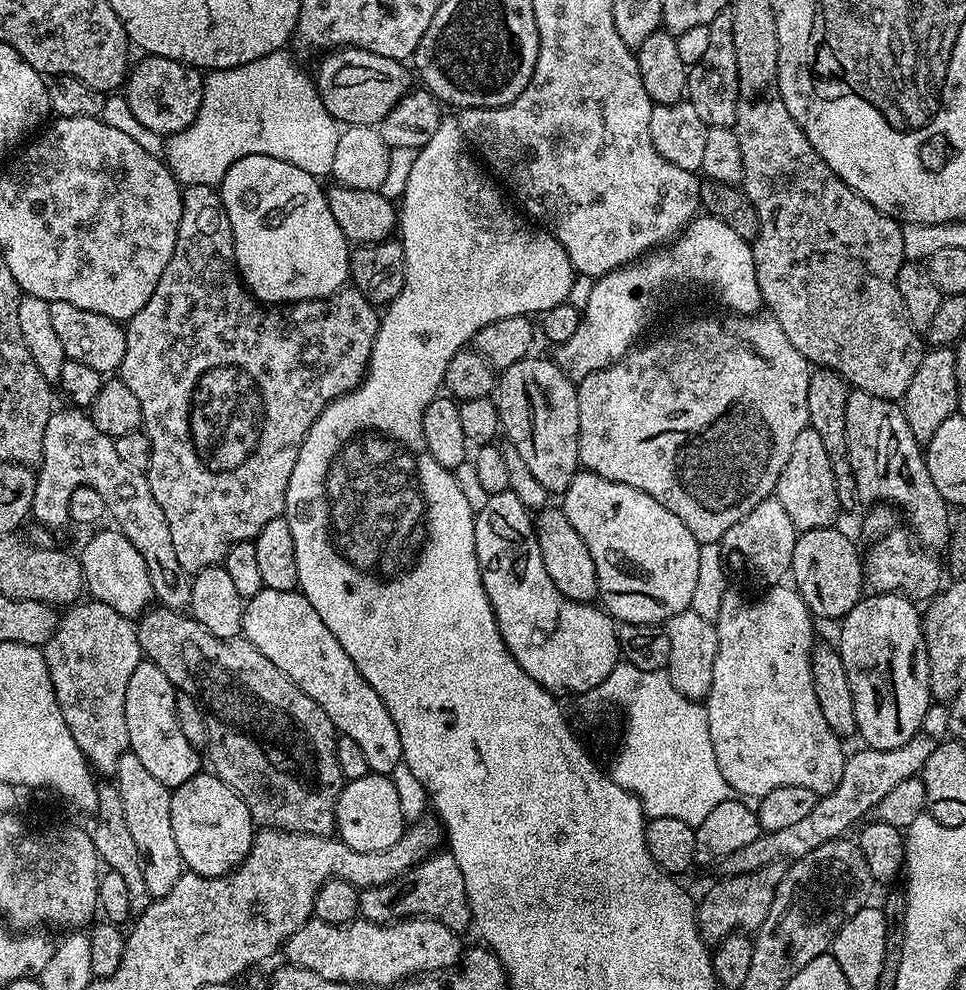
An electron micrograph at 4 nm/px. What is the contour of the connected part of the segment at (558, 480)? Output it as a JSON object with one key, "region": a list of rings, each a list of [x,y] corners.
{"region":[[[530,354],[524,360],[514,362],[514,366],[499,373],[494,393],[496,408],[500,412],[500,426],[507,443],[522,454],[530,474],[546,486],[550,494],[562,494],[570,486],[580,468],[578,454],[578,394],[572,377],[560,369],[555,359],[539,360],[536,354]]]}

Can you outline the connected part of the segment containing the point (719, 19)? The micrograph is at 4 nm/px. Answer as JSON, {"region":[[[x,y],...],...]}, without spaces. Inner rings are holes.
{"region":[[[731,7],[723,8],[706,25],[708,41],[700,61],[688,70],[686,100],[694,106],[698,118],[709,128],[732,128],[738,114],[738,62],[734,58],[734,18]]]}

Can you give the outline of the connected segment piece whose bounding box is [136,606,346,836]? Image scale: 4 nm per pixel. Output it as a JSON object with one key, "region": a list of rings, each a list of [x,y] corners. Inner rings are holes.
{"region":[[[152,606],[139,617],[136,633],[141,653],[153,660],[170,678],[177,690],[190,694],[204,715],[208,731],[206,760],[219,780],[226,782],[246,802],[253,821],[264,828],[280,828],[283,832],[305,832],[315,836],[331,836],[336,827],[336,803],[345,786],[342,770],[338,770],[337,730],[330,714],[286,678],[258,646],[243,638],[227,640],[206,630],[191,615],[163,606]]]}

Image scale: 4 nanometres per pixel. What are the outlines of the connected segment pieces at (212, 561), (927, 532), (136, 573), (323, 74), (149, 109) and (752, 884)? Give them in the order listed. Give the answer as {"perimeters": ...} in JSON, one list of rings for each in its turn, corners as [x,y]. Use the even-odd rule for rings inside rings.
{"perimeters":[[[[189,184],[183,189],[182,218],[178,226],[174,254],[170,262],[166,262],[166,270],[162,270],[162,278],[158,278],[158,286],[154,286],[150,302],[146,302],[146,306],[142,306],[142,310],[138,310],[138,314],[134,314],[134,318],[127,321],[126,358],[122,358],[118,369],[119,380],[126,382],[126,386],[134,390],[138,406],[142,406],[142,430],[152,444],[150,462],[146,469],[150,494],[154,494],[158,506],[162,506],[162,514],[166,514],[166,522],[170,522],[170,539],[174,542],[174,551],[182,570],[195,574],[204,568],[219,565],[230,546],[243,540],[255,541],[266,522],[274,522],[274,518],[284,516],[286,486],[290,486],[290,474],[294,474],[294,462],[298,462],[302,442],[310,426],[314,426],[318,414],[322,414],[322,410],[326,410],[330,402],[345,396],[347,392],[353,392],[364,381],[368,372],[368,359],[380,329],[380,318],[377,305],[369,302],[352,286],[345,286],[321,300],[299,300],[297,304],[283,306],[261,304],[244,287],[244,282],[236,271],[236,251],[230,230],[230,218],[226,218],[219,191],[211,184]]],[[[859,390],[849,391],[846,402],[846,450],[850,470],[854,474],[857,501],[864,503],[865,500],[865,505],[868,506],[886,504],[899,510],[903,519],[904,516],[908,519],[907,527],[911,535],[925,548],[947,549],[950,535],[950,523],[948,524],[950,506],[944,501],[942,494],[938,494],[938,486],[934,486],[934,478],[930,478],[925,449],[914,438],[904,417],[903,407],[897,401],[878,398],[874,394],[866,394]]],[[[119,530],[111,531],[94,533],[85,542],[84,549],[78,552],[86,592],[99,604],[110,606],[110,610],[118,610],[118,614],[136,618],[154,600],[150,586],[150,570],[146,570],[146,562],[142,562],[142,554],[134,550],[128,539]]],[[[341,48],[325,53],[315,75],[319,96],[327,112],[337,123],[354,125],[379,125],[386,114],[407,95],[408,76],[401,61],[383,58],[361,48]]],[[[145,55],[131,65],[123,85],[122,94],[142,126],[154,130],[154,134],[165,138],[186,130],[198,118],[204,93],[204,76],[201,69],[170,58]]],[[[779,860],[758,870],[750,870],[750,874],[724,876],[717,884],[710,885],[708,893],[699,897],[696,906],[696,925],[700,935],[705,941],[719,942],[732,932],[755,933],[762,922],[766,922],[766,914],[770,914],[770,902],[774,902],[776,887],[782,882],[785,871],[785,861]]]]}

